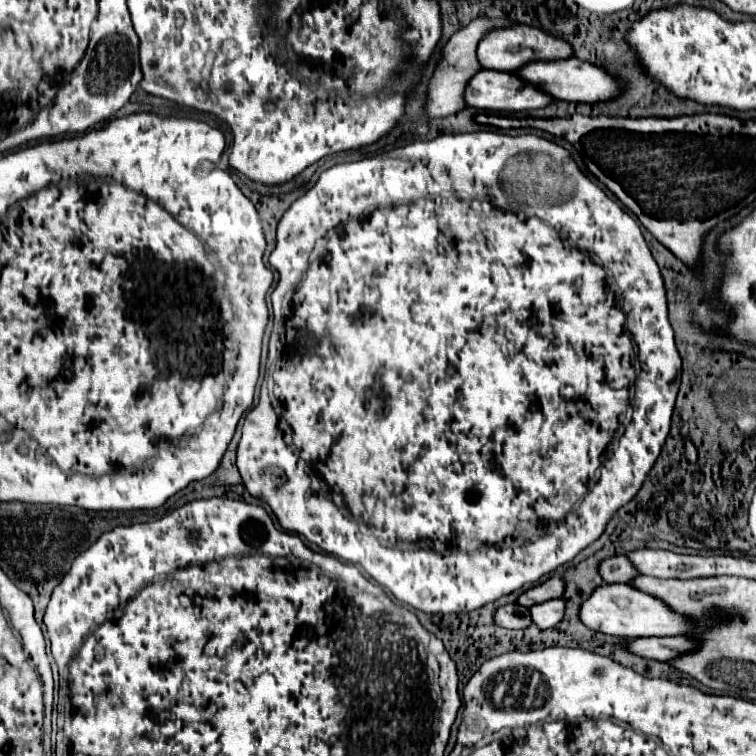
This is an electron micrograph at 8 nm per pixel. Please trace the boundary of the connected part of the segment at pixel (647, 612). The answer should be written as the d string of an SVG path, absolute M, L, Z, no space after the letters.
M601 585L595 589L589 599L585 599L579 607L579 621L591 629L611 637L635 639L635 637L667 637L667 635L683 635L691 631L691 625L679 613L667 609L663 601L655 601L655 597L647 593L639 593L639 589L631 589L631 585Z

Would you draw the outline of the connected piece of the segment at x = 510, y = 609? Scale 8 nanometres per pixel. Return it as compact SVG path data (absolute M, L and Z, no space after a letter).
M517 603L503 605L493 613L493 621L499 627L505 629L525 629L531 625L531 617L527 613L527 607L521 607Z

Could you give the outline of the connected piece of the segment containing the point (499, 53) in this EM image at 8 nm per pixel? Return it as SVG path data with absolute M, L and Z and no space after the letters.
M507 25L505 29L495 27L495 29L487 31L477 45L477 59L479 59L481 67L497 69L497 71L515 71L529 61L567 59L571 55L573 55L573 51L565 41L559 41L559 39L547 35L545 31L541 31L537 27L527 27L527 25Z

